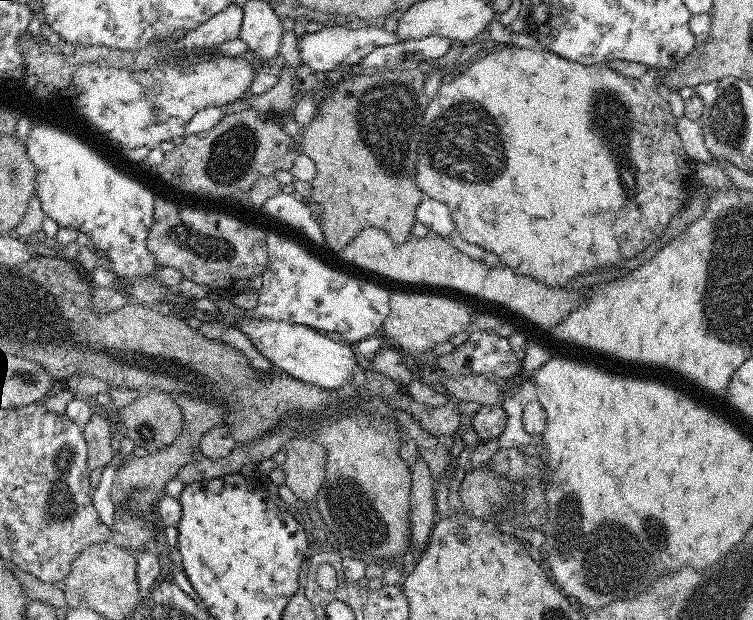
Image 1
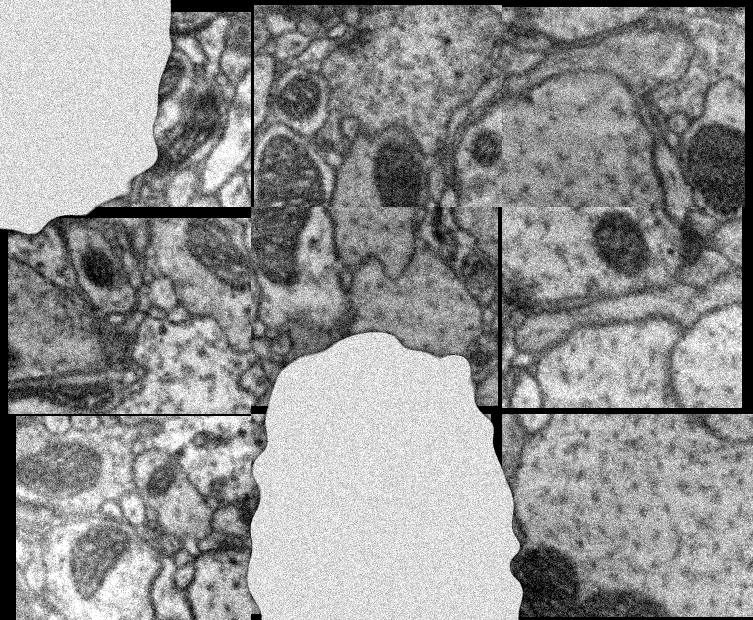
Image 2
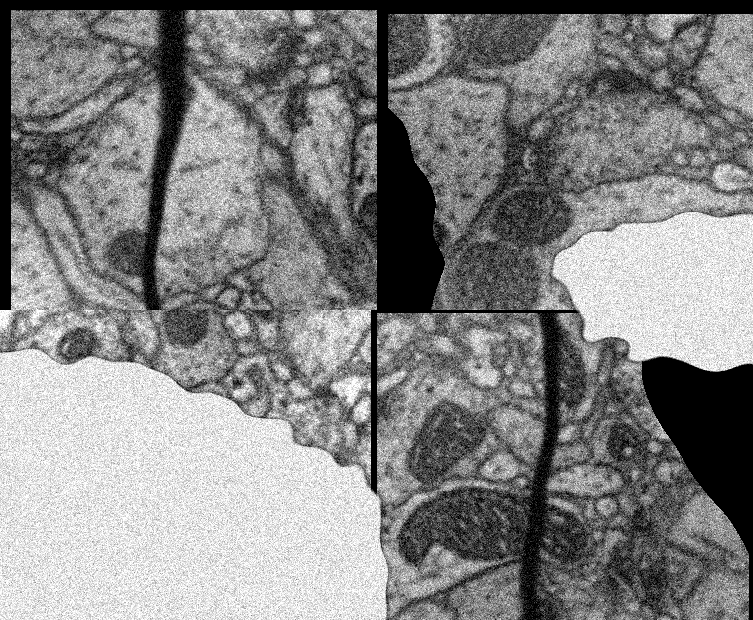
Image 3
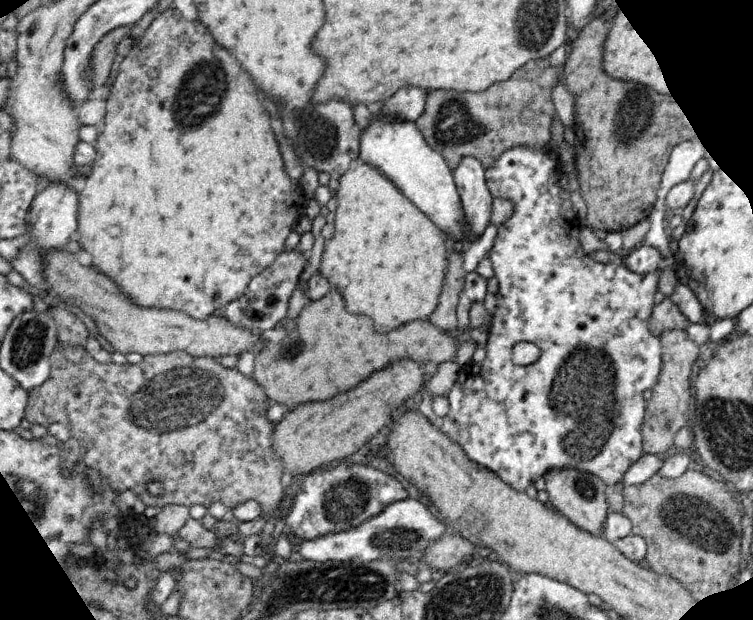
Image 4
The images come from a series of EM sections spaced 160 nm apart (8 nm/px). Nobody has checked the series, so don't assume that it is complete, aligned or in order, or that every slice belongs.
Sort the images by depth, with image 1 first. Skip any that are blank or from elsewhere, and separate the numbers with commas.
1, 3, 2, 4

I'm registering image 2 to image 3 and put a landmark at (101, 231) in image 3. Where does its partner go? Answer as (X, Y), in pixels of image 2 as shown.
(592, 255)

